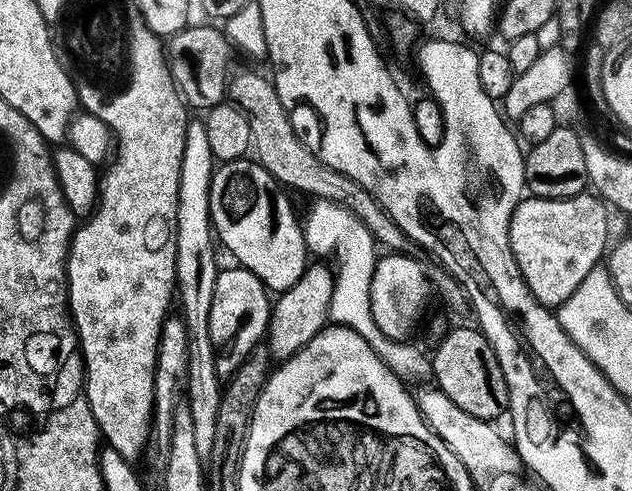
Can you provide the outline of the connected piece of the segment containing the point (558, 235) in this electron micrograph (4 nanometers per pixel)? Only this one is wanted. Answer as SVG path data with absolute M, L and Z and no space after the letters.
M591 193L569 199L527 197L520 203L511 222L511 248L527 283L527 291L537 302L552 309L560 308L576 293L590 271L604 262L603 254L607 251L607 211L608 204Z

